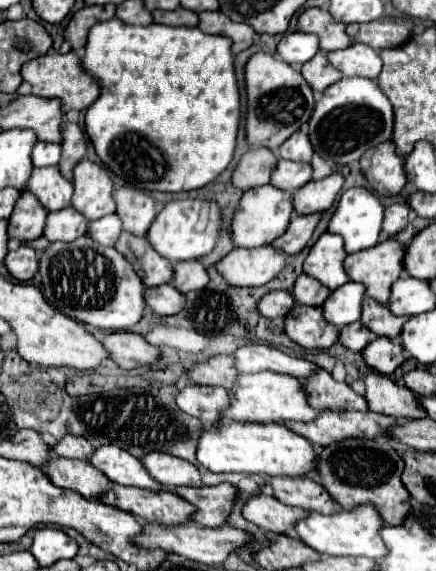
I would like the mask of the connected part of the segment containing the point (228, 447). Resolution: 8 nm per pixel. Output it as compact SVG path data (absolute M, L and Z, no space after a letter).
M219 419L211 429L203 429L197 439L197 461L211 473L257 473L273 475L307 475L315 469L315 451L301 435L279 423L241 423Z

